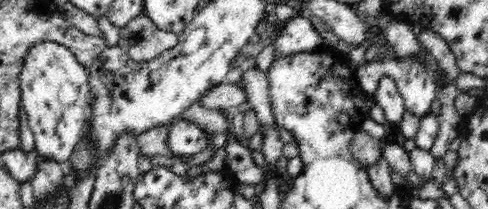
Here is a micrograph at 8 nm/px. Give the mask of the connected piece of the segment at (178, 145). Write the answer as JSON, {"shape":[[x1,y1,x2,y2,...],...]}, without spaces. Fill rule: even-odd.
{"shape":[[177,119,169,129,168,146,177,157,190,157,208,147,207,132,189,120]]}

